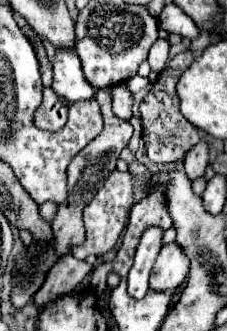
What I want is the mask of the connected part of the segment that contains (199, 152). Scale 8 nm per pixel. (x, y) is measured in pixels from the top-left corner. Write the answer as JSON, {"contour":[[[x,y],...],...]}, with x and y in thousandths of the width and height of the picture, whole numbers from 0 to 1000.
{"contour":[[[885,408],[885,426],[850,450],[833,450],[833,462],[815,468],[824,535],[841,547],[859,547],[868,535],[885,535],[903,523],[912,498],[921,498],[921,438],[912,438],[903,414]]]}

